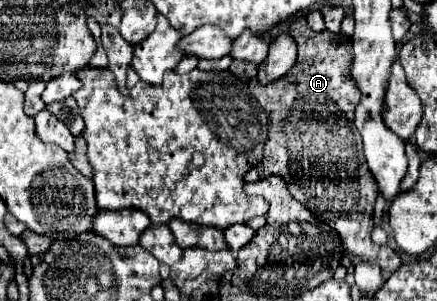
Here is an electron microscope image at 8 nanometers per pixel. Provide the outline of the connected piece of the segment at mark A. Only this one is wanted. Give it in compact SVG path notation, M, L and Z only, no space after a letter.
M303 17L295 19L289 27L291 37L297 43L297 63L277 79L275 83L261 85L257 79L249 81L249 89L253 97L261 103L269 117L269 141L265 145L265 157L259 163L259 167L253 167L245 179L247 181L259 181L269 175L283 177L285 183L289 185L291 195L301 201L319 221L325 221L331 229L335 229L345 245L345 255L357 257L357 263L377 263L383 269L385 279L393 275L393 271L401 265L401 257L395 253L395 263L391 259L391 253L387 257L387 251L383 247L375 245L371 241L371 231L373 231L373 207L375 207L375 197L379 193L377 183L373 175L369 175L369 167L365 167L365 157L361 151L361 137L359 131L353 125L353 111L357 105L357 87L353 79L349 79L349 63L351 63L351 45L339 41L337 37L329 31L313 33Z

